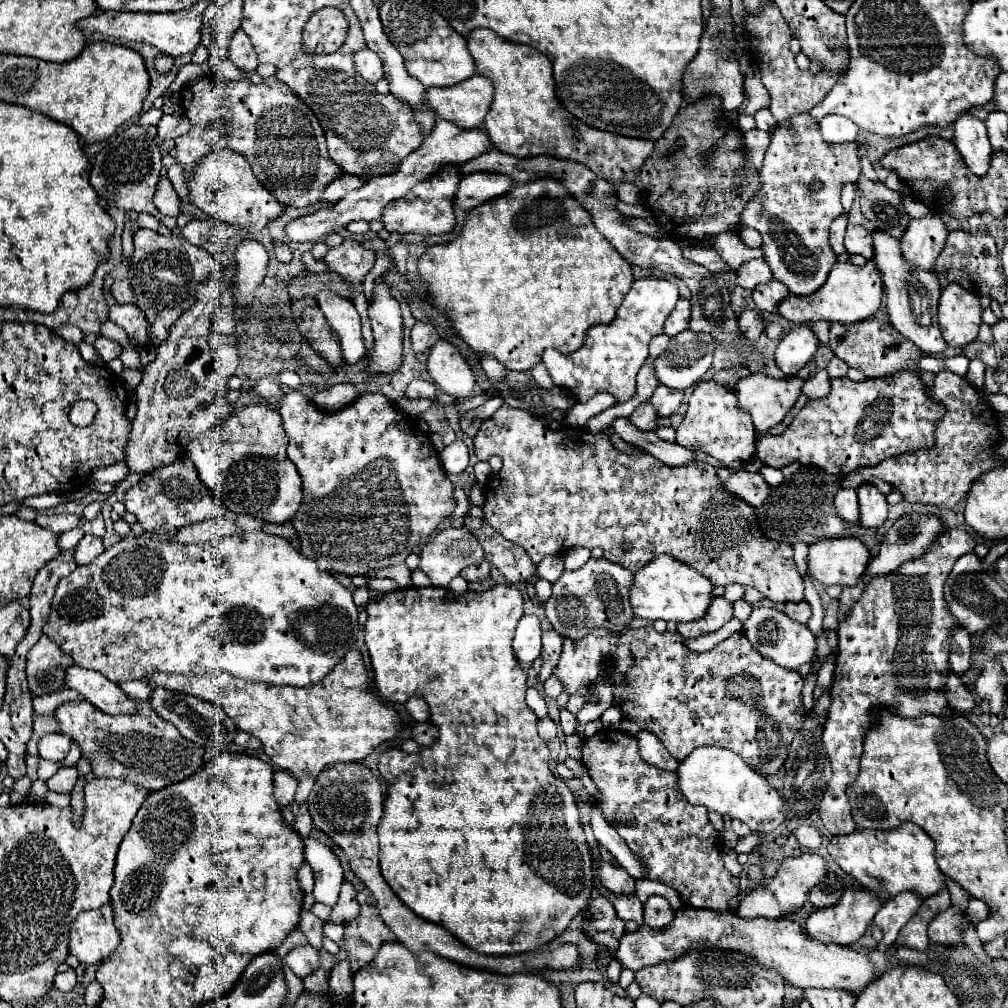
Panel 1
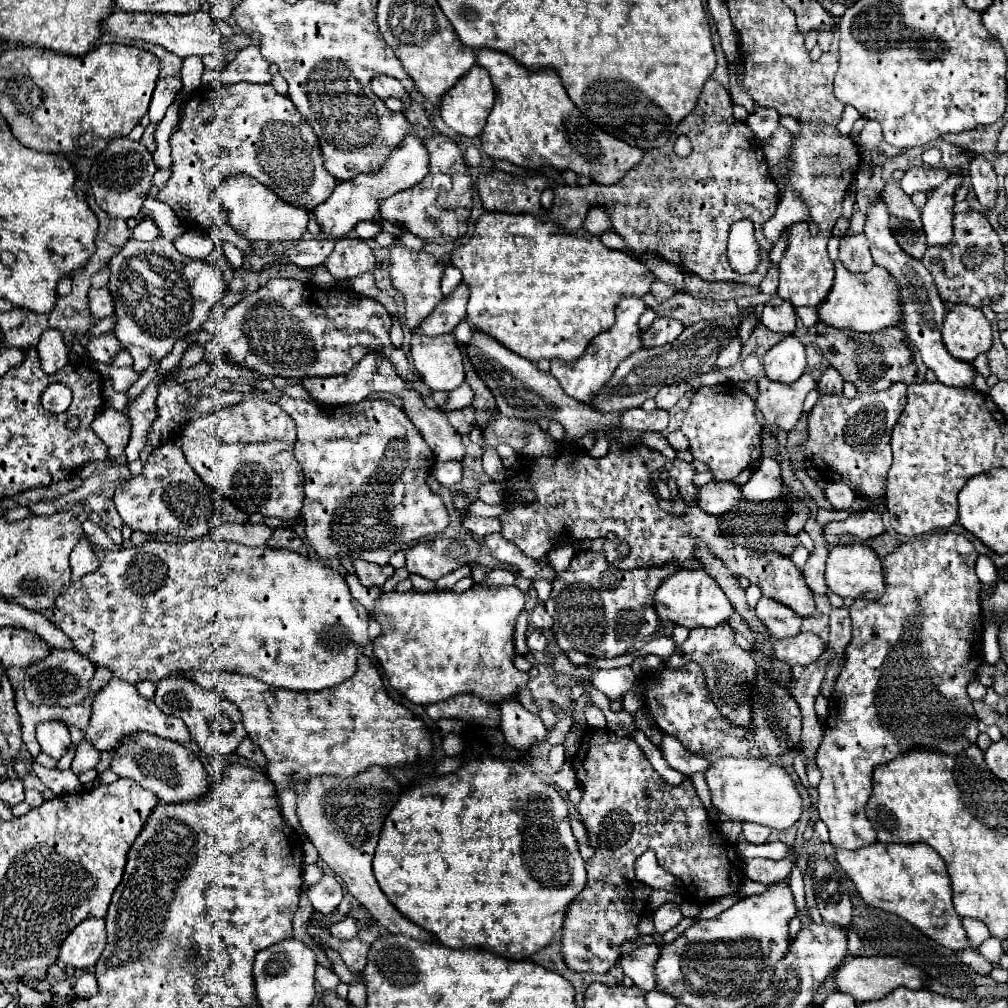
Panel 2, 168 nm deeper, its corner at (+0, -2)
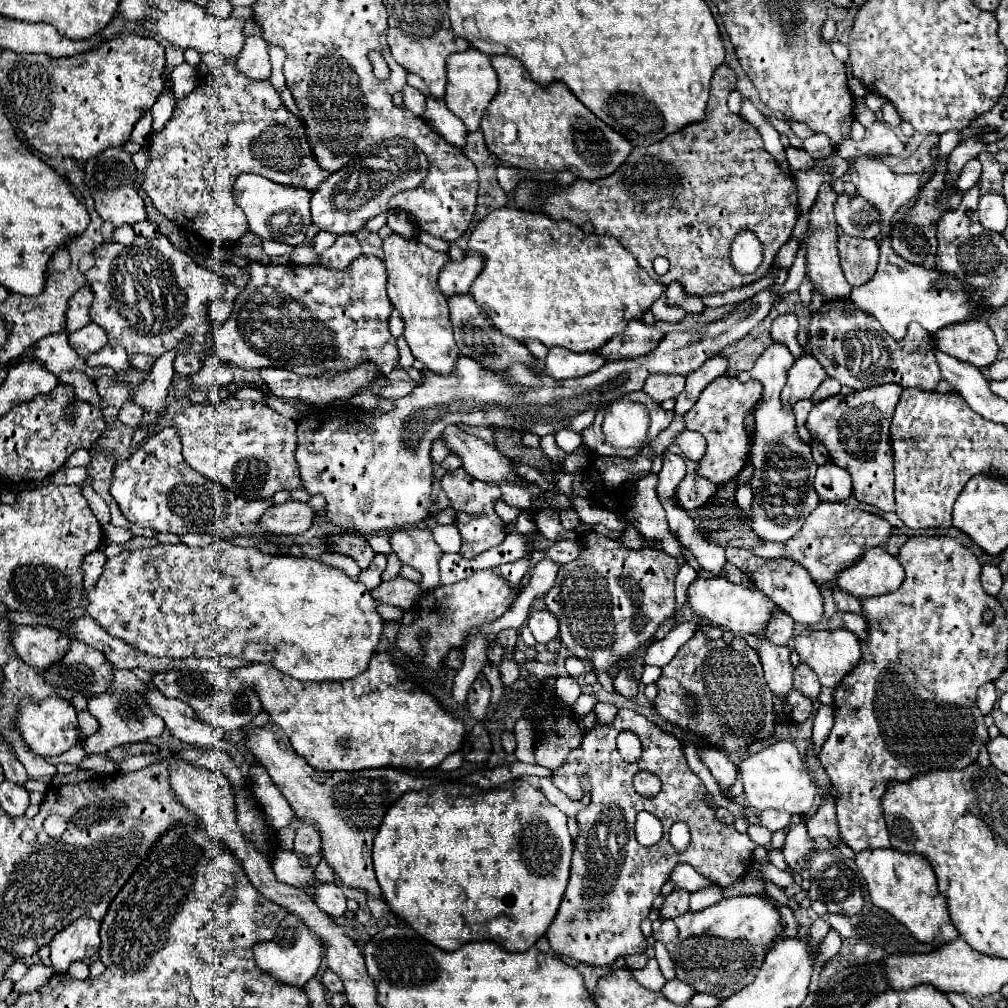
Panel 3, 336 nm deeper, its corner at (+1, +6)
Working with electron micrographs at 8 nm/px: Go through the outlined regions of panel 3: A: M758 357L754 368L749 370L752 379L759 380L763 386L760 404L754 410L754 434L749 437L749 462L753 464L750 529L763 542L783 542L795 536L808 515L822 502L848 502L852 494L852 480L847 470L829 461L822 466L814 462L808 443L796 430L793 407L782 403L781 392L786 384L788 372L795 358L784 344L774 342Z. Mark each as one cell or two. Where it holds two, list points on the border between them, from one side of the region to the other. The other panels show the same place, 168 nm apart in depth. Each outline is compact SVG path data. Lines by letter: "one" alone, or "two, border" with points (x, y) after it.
A: two, border (818, 466), (812, 483), (820, 500)

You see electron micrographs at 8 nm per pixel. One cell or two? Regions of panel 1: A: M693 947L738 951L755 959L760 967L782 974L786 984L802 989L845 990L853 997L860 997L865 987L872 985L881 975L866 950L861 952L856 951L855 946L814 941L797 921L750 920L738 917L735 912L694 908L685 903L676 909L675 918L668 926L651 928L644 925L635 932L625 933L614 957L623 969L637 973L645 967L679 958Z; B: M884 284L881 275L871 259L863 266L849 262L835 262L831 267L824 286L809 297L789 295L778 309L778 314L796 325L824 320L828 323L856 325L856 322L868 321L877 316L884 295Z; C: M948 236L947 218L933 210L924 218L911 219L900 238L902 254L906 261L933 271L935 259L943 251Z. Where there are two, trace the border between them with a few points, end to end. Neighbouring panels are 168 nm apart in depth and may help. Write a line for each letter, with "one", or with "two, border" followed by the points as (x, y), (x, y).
A: one
B: one
C: one

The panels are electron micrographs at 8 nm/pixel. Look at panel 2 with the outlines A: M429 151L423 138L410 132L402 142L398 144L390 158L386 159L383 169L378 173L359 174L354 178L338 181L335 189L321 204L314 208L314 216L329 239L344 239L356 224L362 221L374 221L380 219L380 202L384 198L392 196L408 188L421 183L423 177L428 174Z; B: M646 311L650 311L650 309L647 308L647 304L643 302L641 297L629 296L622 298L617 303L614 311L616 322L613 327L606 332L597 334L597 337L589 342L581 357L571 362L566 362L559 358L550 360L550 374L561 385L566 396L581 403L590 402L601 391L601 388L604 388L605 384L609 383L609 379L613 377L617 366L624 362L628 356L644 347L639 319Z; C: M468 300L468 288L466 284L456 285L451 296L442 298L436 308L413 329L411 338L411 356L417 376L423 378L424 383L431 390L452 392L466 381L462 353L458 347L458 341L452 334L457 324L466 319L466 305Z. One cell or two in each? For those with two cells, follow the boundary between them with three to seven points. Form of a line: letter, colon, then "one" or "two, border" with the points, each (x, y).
A: one
B: one
C: two, border (413, 333), (430, 337), (451, 333)

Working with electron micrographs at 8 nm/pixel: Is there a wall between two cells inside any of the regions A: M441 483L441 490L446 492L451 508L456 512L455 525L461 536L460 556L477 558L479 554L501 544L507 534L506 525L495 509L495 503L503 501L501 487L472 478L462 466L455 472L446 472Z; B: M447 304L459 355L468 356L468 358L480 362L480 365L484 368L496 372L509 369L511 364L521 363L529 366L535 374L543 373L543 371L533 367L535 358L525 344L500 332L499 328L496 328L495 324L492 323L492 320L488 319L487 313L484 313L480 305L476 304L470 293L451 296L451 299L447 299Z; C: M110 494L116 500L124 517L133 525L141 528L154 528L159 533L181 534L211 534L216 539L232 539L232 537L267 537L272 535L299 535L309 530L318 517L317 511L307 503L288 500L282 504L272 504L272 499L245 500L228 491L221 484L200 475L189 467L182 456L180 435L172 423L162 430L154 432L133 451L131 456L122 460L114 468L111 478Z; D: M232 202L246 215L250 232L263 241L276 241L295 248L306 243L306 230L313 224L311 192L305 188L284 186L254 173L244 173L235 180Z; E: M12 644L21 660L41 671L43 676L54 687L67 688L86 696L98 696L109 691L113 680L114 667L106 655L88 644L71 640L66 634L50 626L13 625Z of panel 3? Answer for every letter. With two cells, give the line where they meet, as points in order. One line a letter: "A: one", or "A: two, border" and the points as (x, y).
A: one
B: one
C: two, border (273, 504), (259, 519), (259, 524), (269, 533)
D: one
E: two, border (71, 640), (66, 653), (56, 663), (42, 672)

